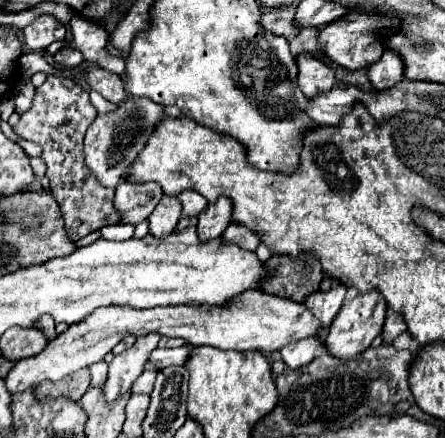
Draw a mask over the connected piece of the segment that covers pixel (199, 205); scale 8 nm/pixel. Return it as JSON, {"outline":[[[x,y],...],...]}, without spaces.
{"outline":[[[181,191],[177,197],[183,203],[183,215],[199,215],[207,205],[207,199],[197,191]]]}

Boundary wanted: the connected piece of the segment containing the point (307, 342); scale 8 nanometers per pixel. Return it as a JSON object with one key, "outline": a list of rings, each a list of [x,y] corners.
{"outline":[[[315,337],[301,339],[301,341],[293,341],[293,343],[289,343],[289,345],[285,345],[285,347],[281,349],[283,363],[285,363],[289,369],[303,367],[303,365],[307,365],[307,363],[313,361],[317,347],[319,347],[319,339],[315,339]]]}

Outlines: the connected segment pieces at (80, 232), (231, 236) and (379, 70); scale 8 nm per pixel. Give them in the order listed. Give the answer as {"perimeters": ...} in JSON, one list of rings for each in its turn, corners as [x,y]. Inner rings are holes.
{"perimeters":[[[[49,75],[41,87],[35,89],[33,105],[21,115],[13,127],[23,139],[39,143],[43,147],[41,159],[47,163],[47,177],[51,181],[51,193],[63,213],[67,235],[73,241],[83,239],[91,231],[103,225],[117,225],[121,221],[119,211],[113,207],[115,189],[101,187],[89,169],[85,167],[83,137],[89,123],[97,117],[97,109],[89,101],[89,93],[83,91],[75,81]]],[[[231,223],[225,233],[223,233],[225,241],[233,241],[239,247],[247,249],[247,251],[255,251],[259,245],[259,239],[253,231],[249,231],[249,227],[241,227],[241,223]]],[[[385,51],[383,57],[369,67],[369,81],[375,89],[389,89],[395,83],[403,81],[405,67],[401,67],[401,59],[393,55],[393,51]]]]}

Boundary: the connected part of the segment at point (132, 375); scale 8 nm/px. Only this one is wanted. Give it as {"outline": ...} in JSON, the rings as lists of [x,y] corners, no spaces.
{"outline":[[[143,335],[137,337],[133,347],[113,357],[113,361],[109,363],[109,377],[103,385],[107,401],[115,401],[121,393],[131,389],[135,379],[141,375],[143,365],[149,359],[149,353],[157,347],[157,343],[159,343],[157,335]]]}

